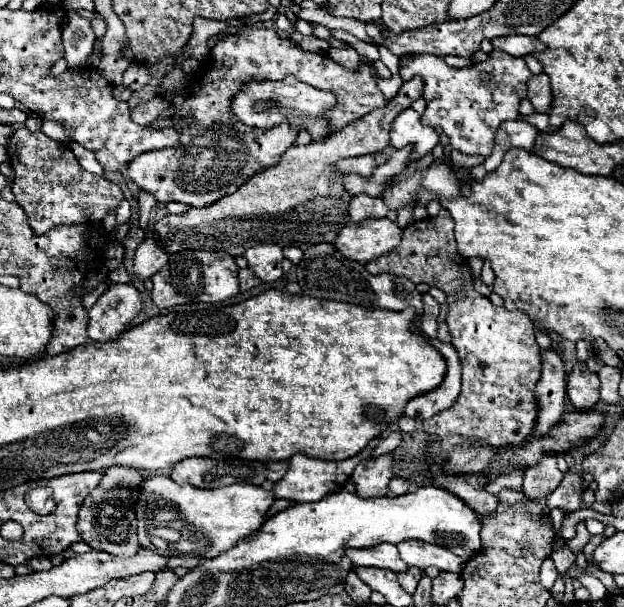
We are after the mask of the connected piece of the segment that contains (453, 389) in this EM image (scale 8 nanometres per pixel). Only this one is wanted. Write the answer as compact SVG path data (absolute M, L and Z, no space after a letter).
M430 339L430 343L444 355L446 365L448 365L448 373L446 373L446 379L442 381L442 385L438 389L416 397L406 405L404 415L418 419L418 421L430 419L438 411L452 407L454 399L458 399L458 395L460 395L460 361L458 361L456 349L448 343L440 343L438 339L434 339L434 341Z

